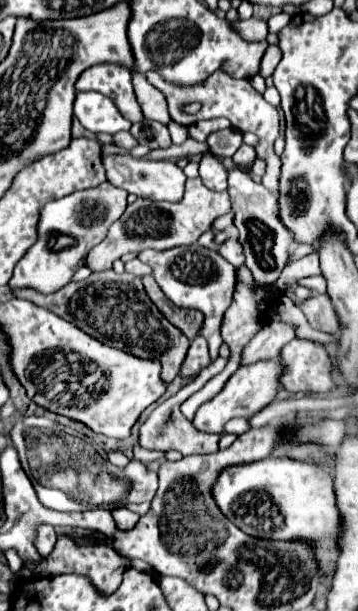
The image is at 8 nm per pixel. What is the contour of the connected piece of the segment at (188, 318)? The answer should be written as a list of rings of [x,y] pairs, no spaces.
[[[151,275],[143,277],[143,287],[145,287],[145,293],[149,295],[149,299],[157,305],[157,309],[169,319],[169,323],[175,325],[183,335],[187,335],[187,339],[193,341],[199,333],[199,327],[203,325],[203,313],[193,311],[193,309],[179,309],[179,307],[171,305],[167,301],[167,297],[163,295],[163,291],[159,291],[159,287]]]

